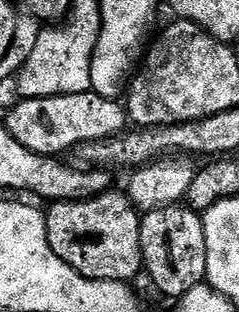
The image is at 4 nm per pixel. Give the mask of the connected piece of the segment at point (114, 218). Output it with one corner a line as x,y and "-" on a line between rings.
100,193
98,197
89,197
86,201
59,201
48,206
45,213
47,239
55,255
91,280
115,280
132,282
132,277
142,276
143,258
141,256
141,217
128,196
113,197
109,193

